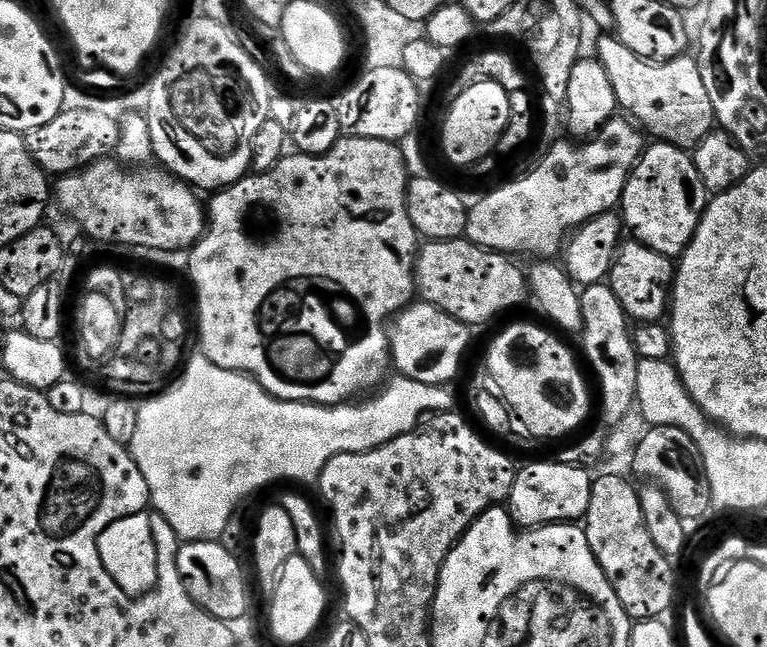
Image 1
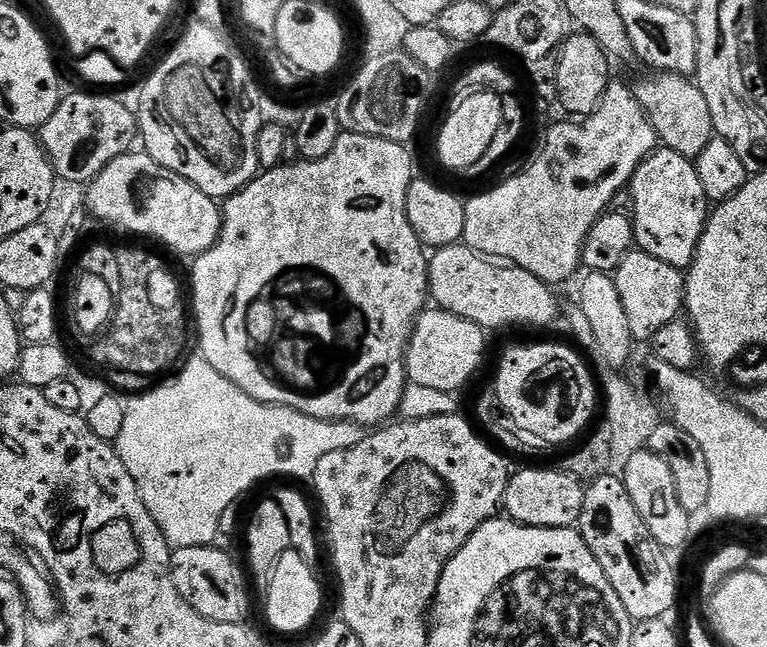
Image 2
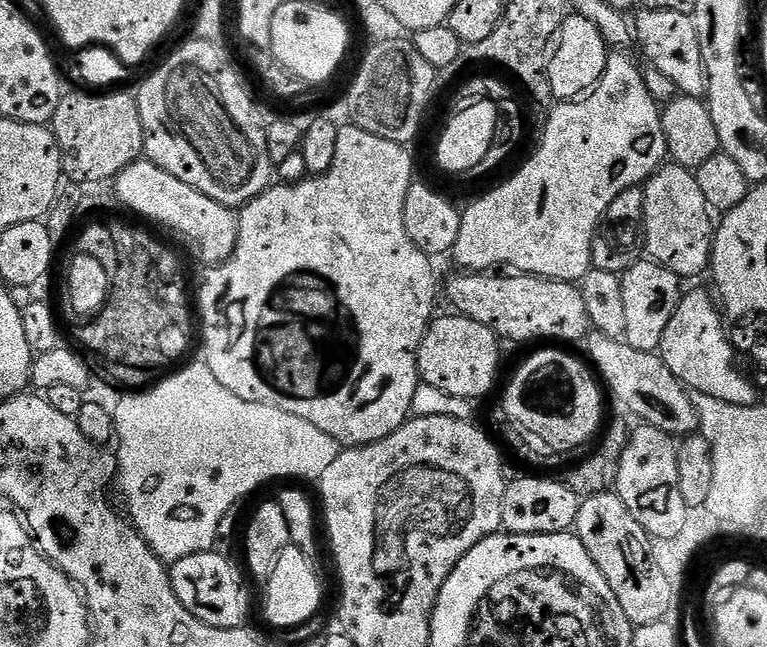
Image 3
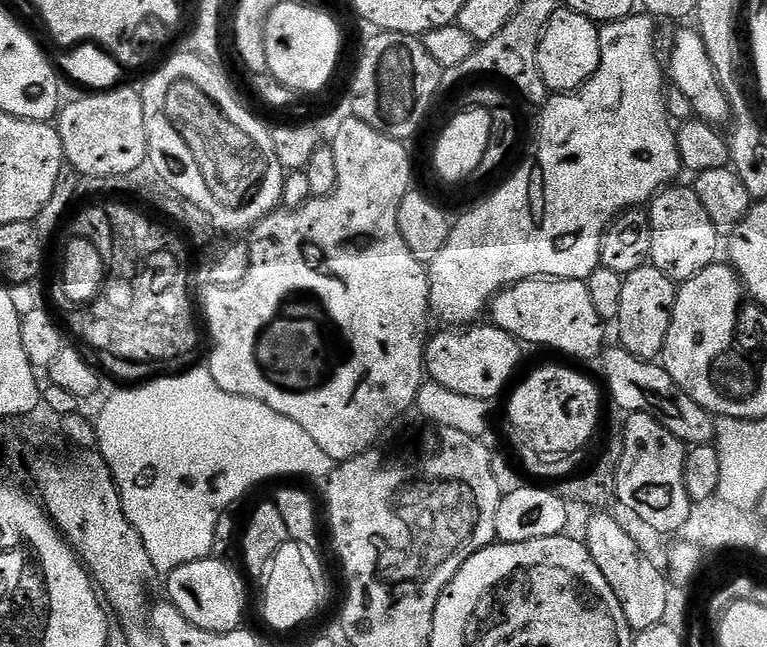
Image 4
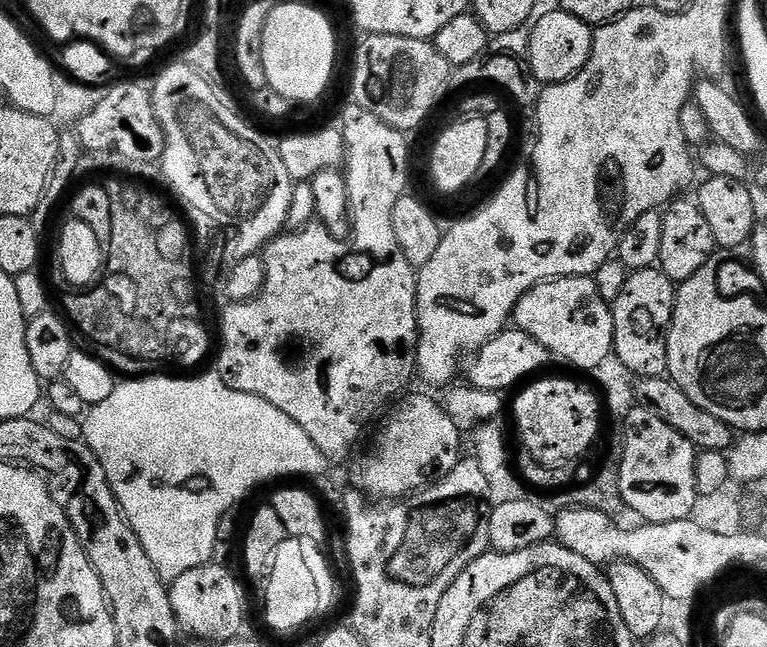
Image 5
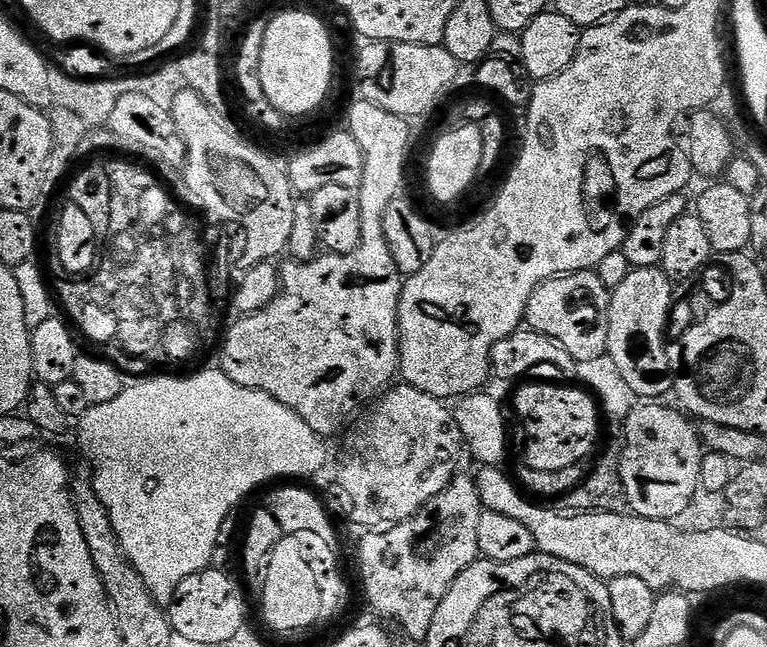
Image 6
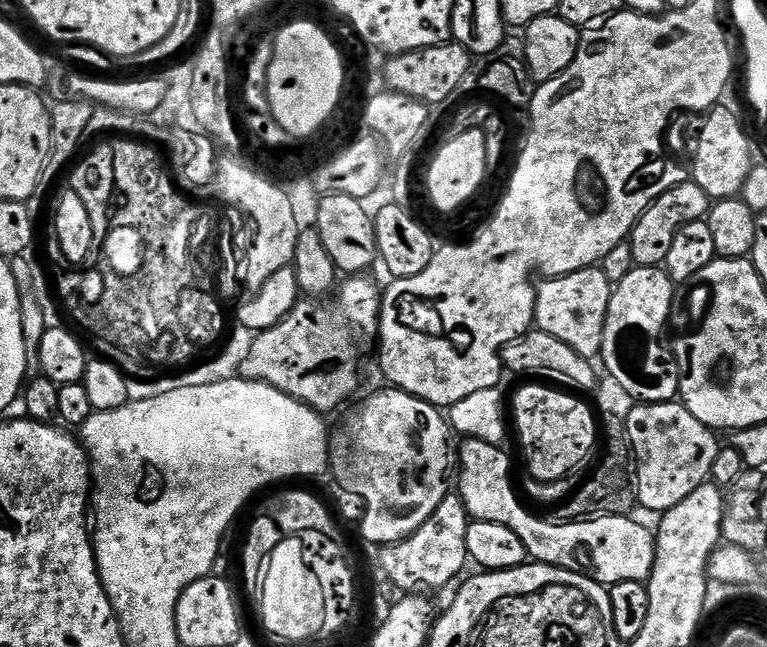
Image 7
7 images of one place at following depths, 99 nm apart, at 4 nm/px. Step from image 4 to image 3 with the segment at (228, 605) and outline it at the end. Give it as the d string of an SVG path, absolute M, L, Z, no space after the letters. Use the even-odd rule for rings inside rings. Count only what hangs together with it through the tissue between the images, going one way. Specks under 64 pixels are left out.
M213 550L211 552L199 552L198 554L190 554L190 558L182 558L181 560L175 561L175 563L173 563L171 565L171 568L170 568L170 575L172 577L172 589L174 590L174 594L178 594L178 602L182 602L182 606L186 606L186 610L190 610L190 614L194 614L194 618L198 618L199 620L201 620L202 622L206 622L210 626L218 626L219 628L243 628L243 627L245 627L245 625L247 625L249 623L249 620L248 620L248 611L250 611L251 608L252 608L252 596L251 596L250 593L248 593L248 584L247 584L247 582L244 581L245 573L242 571L242 568L241 568L241 572L242 573L240 573L240 568L239 568L238 565L235 564L234 561L227 560L226 557L219 556L218 553L219 553L219 551L216 551L216 550Z

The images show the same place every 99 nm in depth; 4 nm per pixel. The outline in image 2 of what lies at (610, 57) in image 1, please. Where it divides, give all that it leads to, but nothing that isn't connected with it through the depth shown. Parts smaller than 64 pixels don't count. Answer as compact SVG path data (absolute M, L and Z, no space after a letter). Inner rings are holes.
M674 72L652 74L649 80L640 80L634 84L634 91L663 147L695 161L714 139L710 106L706 106L702 90L689 77L677 76Z

